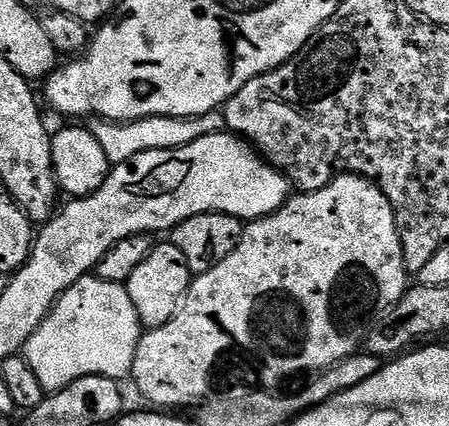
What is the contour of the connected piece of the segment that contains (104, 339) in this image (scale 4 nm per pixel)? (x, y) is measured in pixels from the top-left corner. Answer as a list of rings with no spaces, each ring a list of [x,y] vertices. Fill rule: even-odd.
[[[87,276],[72,284],[72,288],[68,288],[58,297],[58,303],[52,307],[50,315],[28,340],[24,357],[47,392],[62,390],[84,376],[104,376],[122,380],[122,377],[130,374],[138,339],[143,333],[144,327],[138,320],[136,308],[132,308],[132,296],[128,296],[125,285],[120,282],[109,282],[97,276]]]

